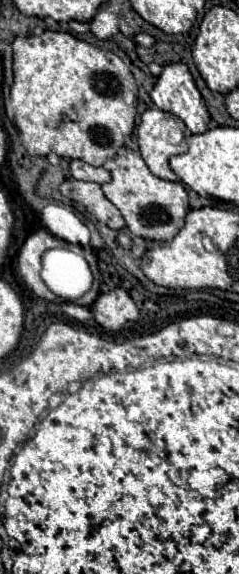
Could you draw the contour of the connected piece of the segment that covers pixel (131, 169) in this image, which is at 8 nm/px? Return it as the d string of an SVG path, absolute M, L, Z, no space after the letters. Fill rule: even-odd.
M125 151L115 157L117 169L111 171L111 181L101 185L105 197L121 211L129 231L143 239L171 241L183 227L183 219L189 211L189 195L181 183L155 177L137 151Z

